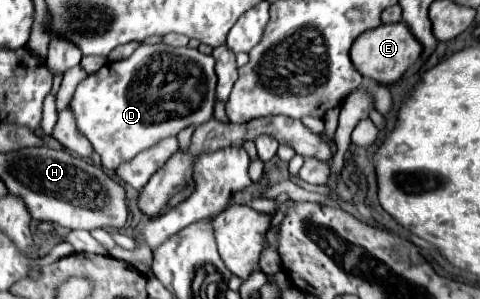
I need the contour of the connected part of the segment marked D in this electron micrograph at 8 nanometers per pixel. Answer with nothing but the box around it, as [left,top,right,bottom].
[70,43,216,171]

